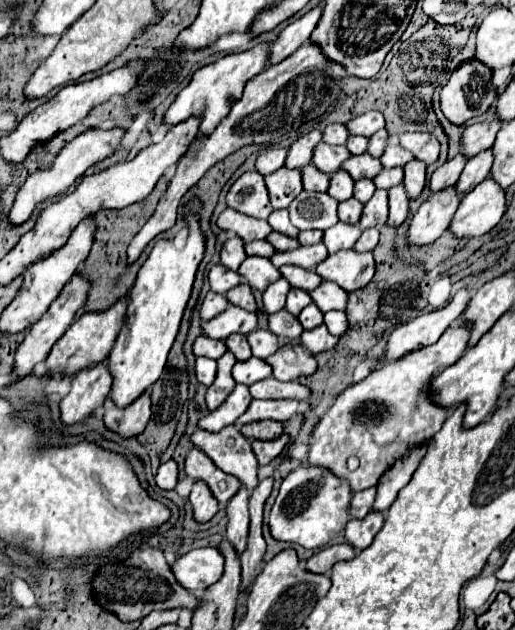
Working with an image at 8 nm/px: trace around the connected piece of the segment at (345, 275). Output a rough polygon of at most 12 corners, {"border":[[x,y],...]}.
{"border":[[337,251],[315,273],[345,291],[373,279],[371,253]]}

